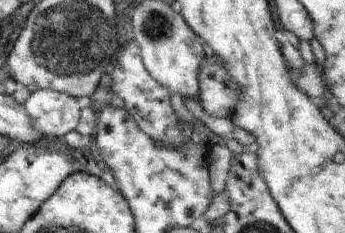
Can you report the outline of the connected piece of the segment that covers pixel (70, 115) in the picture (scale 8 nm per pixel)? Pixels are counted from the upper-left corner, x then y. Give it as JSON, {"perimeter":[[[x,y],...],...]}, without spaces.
{"perimeter":[[[56,89],[35,91],[23,105],[32,127],[46,137],[66,135],[74,131],[80,121],[78,98]]]}

